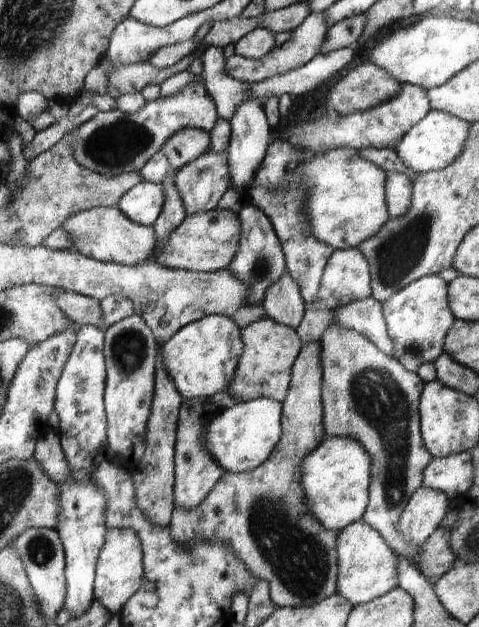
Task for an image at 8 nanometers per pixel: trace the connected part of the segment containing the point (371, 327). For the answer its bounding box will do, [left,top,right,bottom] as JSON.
[334,296,396,357]

